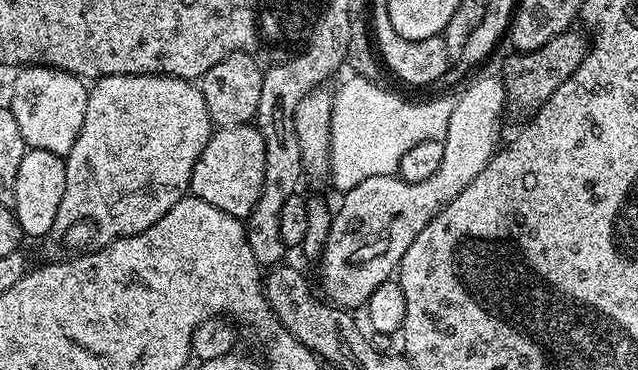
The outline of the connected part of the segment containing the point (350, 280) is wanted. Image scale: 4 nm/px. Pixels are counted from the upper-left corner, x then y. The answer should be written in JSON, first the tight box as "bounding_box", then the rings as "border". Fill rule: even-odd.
{"bounding_box":[318,76,507,311],"border":[[[499,76],[476,80],[460,97],[455,98],[447,134],[442,138],[444,145],[441,166],[434,171],[434,175],[421,183],[406,183],[396,175],[371,176],[343,194],[344,199],[332,216],[330,234],[327,235],[318,258],[318,263],[322,265],[322,287],[329,296],[327,298],[337,308],[354,311],[358,306],[365,306],[374,293],[374,288],[397,272],[402,256],[417,235],[485,169],[500,143],[500,117],[507,101],[504,83]]]}

